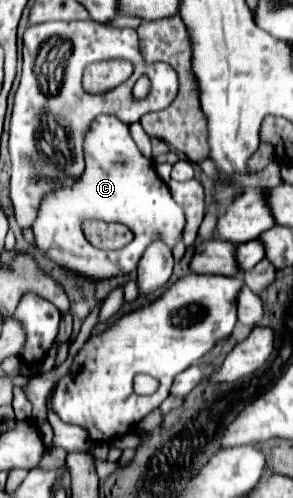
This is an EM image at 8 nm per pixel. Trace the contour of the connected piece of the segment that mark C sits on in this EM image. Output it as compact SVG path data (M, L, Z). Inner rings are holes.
M96 116L90 124L90 130L86 132L84 146L90 146L84 150L84 174L72 186L62 186L44 194L38 206L38 216L32 226L38 248L48 252L56 264L80 274L84 270L94 270L96 258L100 262L102 256L124 254L126 258L138 260L140 248L148 248L152 238L162 238L170 248L174 248L186 224L184 210L174 202L166 182L158 178L154 162L140 154L134 140L130 138L128 126L112 116ZM84 220L122 222L134 232L134 240L122 250L98 252L84 238Z

